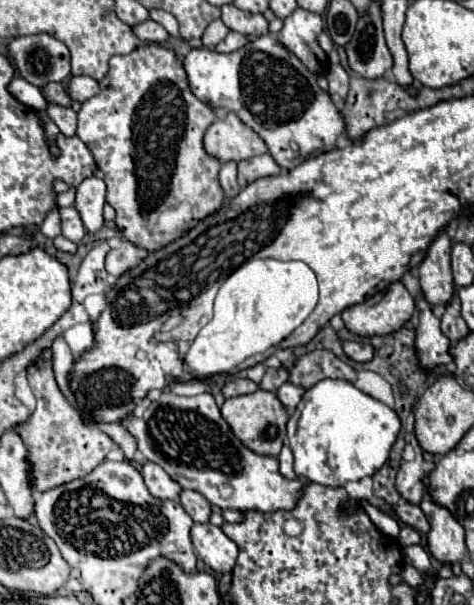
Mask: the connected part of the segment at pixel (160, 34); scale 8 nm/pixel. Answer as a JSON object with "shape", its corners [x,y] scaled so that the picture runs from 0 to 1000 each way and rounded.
{"shape":[[[312,31],[312,35],[300,35],[291,41],[278,45],[278,55],[295,64],[295,68],[308,68],[308,71],[346,71],[354,64],[354,55],[342,41],[333,41],[329,35]]]}

